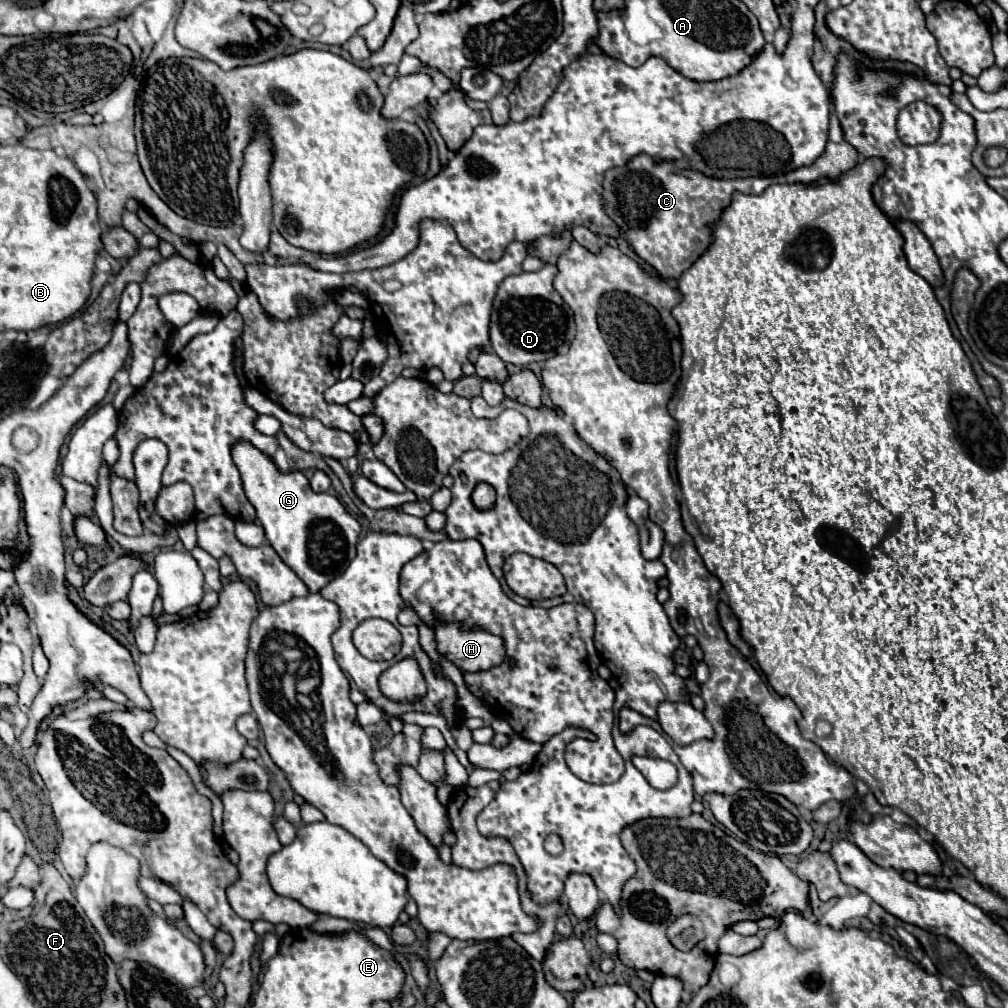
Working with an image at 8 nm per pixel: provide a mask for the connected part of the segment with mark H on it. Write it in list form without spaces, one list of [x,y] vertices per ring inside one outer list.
[[[463,621],[437,623],[437,625],[433,625],[433,633],[435,633],[435,643],[437,643],[439,659],[453,663],[461,673],[489,671],[489,669],[501,665],[507,659],[503,637],[493,635],[493,633],[489,633],[485,629],[475,629],[475,627],[467,629]]]

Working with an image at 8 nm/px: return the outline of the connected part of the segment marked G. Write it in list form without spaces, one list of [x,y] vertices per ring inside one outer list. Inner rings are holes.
[[[239,441],[233,447],[233,461],[239,467],[247,499],[257,509],[257,519],[277,555],[305,581],[311,593],[321,591],[333,577],[345,571],[355,557],[361,525],[345,511],[335,495],[315,493],[301,471],[281,473],[275,463],[253,445]]]

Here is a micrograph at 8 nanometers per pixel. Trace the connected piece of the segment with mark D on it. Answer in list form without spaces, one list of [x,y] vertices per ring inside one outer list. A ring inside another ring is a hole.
[[[545,265],[539,271],[533,273],[521,273],[521,275],[513,275],[507,277],[501,285],[499,291],[495,295],[493,301],[493,309],[491,309],[491,329],[489,329],[489,341],[491,341],[491,349],[505,361],[505,363],[513,363],[519,367],[525,367],[533,361],[547,361],[549,357],[557,355],[557,353],[565,353],[575,337],[575,323],[573,323],[573,311],[569,309],[569,305],[565,305],[565,301],[561,299],[561,295],[555,291],[553,287],[553,277],[557,275],[557,267],[555,265]]]

